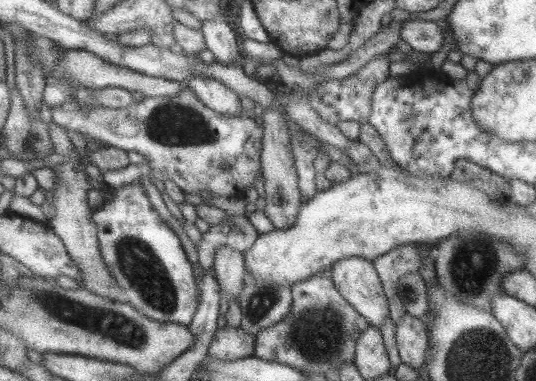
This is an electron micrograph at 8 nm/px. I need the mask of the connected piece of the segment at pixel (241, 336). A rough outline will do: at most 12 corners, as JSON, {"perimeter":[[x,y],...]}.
{"perimeter":[[217,329],[210,348],[219,361],[253,357],[255,336]]}

